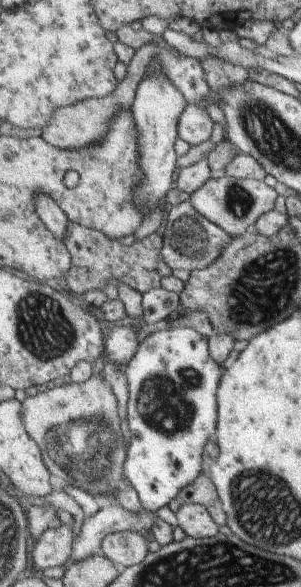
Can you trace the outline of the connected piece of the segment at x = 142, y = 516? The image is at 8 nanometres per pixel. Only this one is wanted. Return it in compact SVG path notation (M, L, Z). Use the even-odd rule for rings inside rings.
M122 506L101 508L96 514L85 517L82 529L74 539L73 555L69 563L83 561L101 552L101 543L106 535L122 531L151 529L159 519L155 513L140 507L137 513Z

